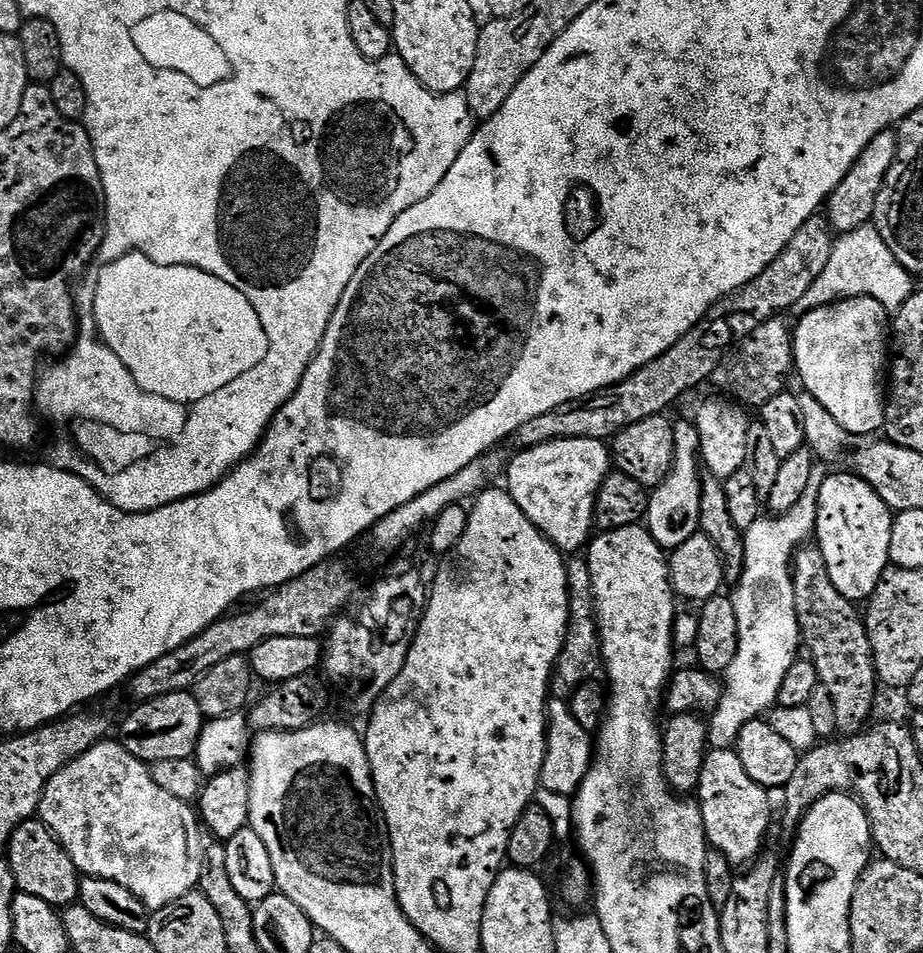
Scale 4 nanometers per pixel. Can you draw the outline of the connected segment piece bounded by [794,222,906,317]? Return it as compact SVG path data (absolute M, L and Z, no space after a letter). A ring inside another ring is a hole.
M869 222L858 230L843 233L832 245L830 262L826 262L826 270L822 270L814 286L810 286L810 290L806 290L802 298L798 298L794 309L795 315L801 317L828 304L836 304L839 300L849 300L859 296L874 298L890 314L895 313L904 303L906 291L904 292L902 285L896 284L897 269L888 259L888 249L884 247L882 234L878 234L875 224Z

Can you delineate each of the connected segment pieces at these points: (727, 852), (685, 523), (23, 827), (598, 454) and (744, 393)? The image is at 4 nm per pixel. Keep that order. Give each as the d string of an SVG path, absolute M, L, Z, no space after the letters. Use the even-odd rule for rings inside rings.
M712 750L704 758L698 795L704 835L709 845L721 852L733 866L751 865L765 851L764 839L768 836L768 823L772 820L772 808L768 805L769 789L752 781L735 751Z
M677 423L674 427L674 446L676 457L668 476L655 488L648 497L648 514L646 527L659 548L675 550L682 546L691 536L697 535L699 529L699 506L702 504L703 490L702 464L698 459L700 451L698 430L695 423Z
M33 818L16 825L12 838L8 841L6 859L12 868L19 891L53 906L71 906L77 903L80 895L81 877L74 862L69 859L66 850L60 845L43 820Z
M574 438L573 440L551 440L545 444L539 444L533 448L525 448L517 451L517 456L511 457L510 463L506 468L506 491L508 495L514 498L514 502L522 510L522 514L526 514L526 518L530 518L530 522L540 533L552 543L553 549L564 551L564 554L576 554L581 551L593 539L594 521L596 518L596 496L600 493L600 487L604 479L608 477L610 471L610 448L605 441L591 440L590 438Z
M773 318L757 323L757 328L741 342L737 348L732 348L724 357L716 360L716 368L712 371L711 383L716 384L717 393L723 394L728 400L737 405L749 404L752 410L758 410L770 398L774 398L778 393L785 391L788 375L791 377L794 372L794 361L792 359L792 338L793 329L781 318Z

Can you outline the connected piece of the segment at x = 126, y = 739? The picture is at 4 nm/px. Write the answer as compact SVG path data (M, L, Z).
M191 691L162 694L153 700L137 703L120 724L119 743L134 758L152 765L163 759L188 759L196 755L196 743L206 721Z

